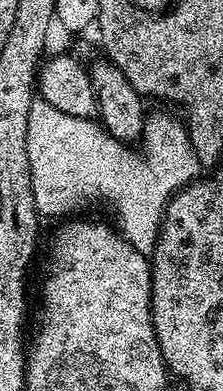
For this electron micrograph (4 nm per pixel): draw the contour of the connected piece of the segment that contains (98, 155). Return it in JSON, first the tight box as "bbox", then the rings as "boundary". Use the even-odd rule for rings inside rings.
{"bbox":[28,98,200,258],"boundary":[[[36,98],[28,110],[28,166],[32,178],[32,198],[39,217],[58,216],[70,212],[85,200],[103,200],[114,211],[117,231],[136,251],[147,258],[153,257],[158,241],[158,225],[166,201],[180,188],[193,184],[200,172],[198,156],[190,145],[190,138],[181,123],[173,124],[166,116],[147,115],[144,145],[146,152],[133,152],[131,145],[123,144],[108,134],[101,123],[93,119],[76,118],[56,110],[47,100]]]}

